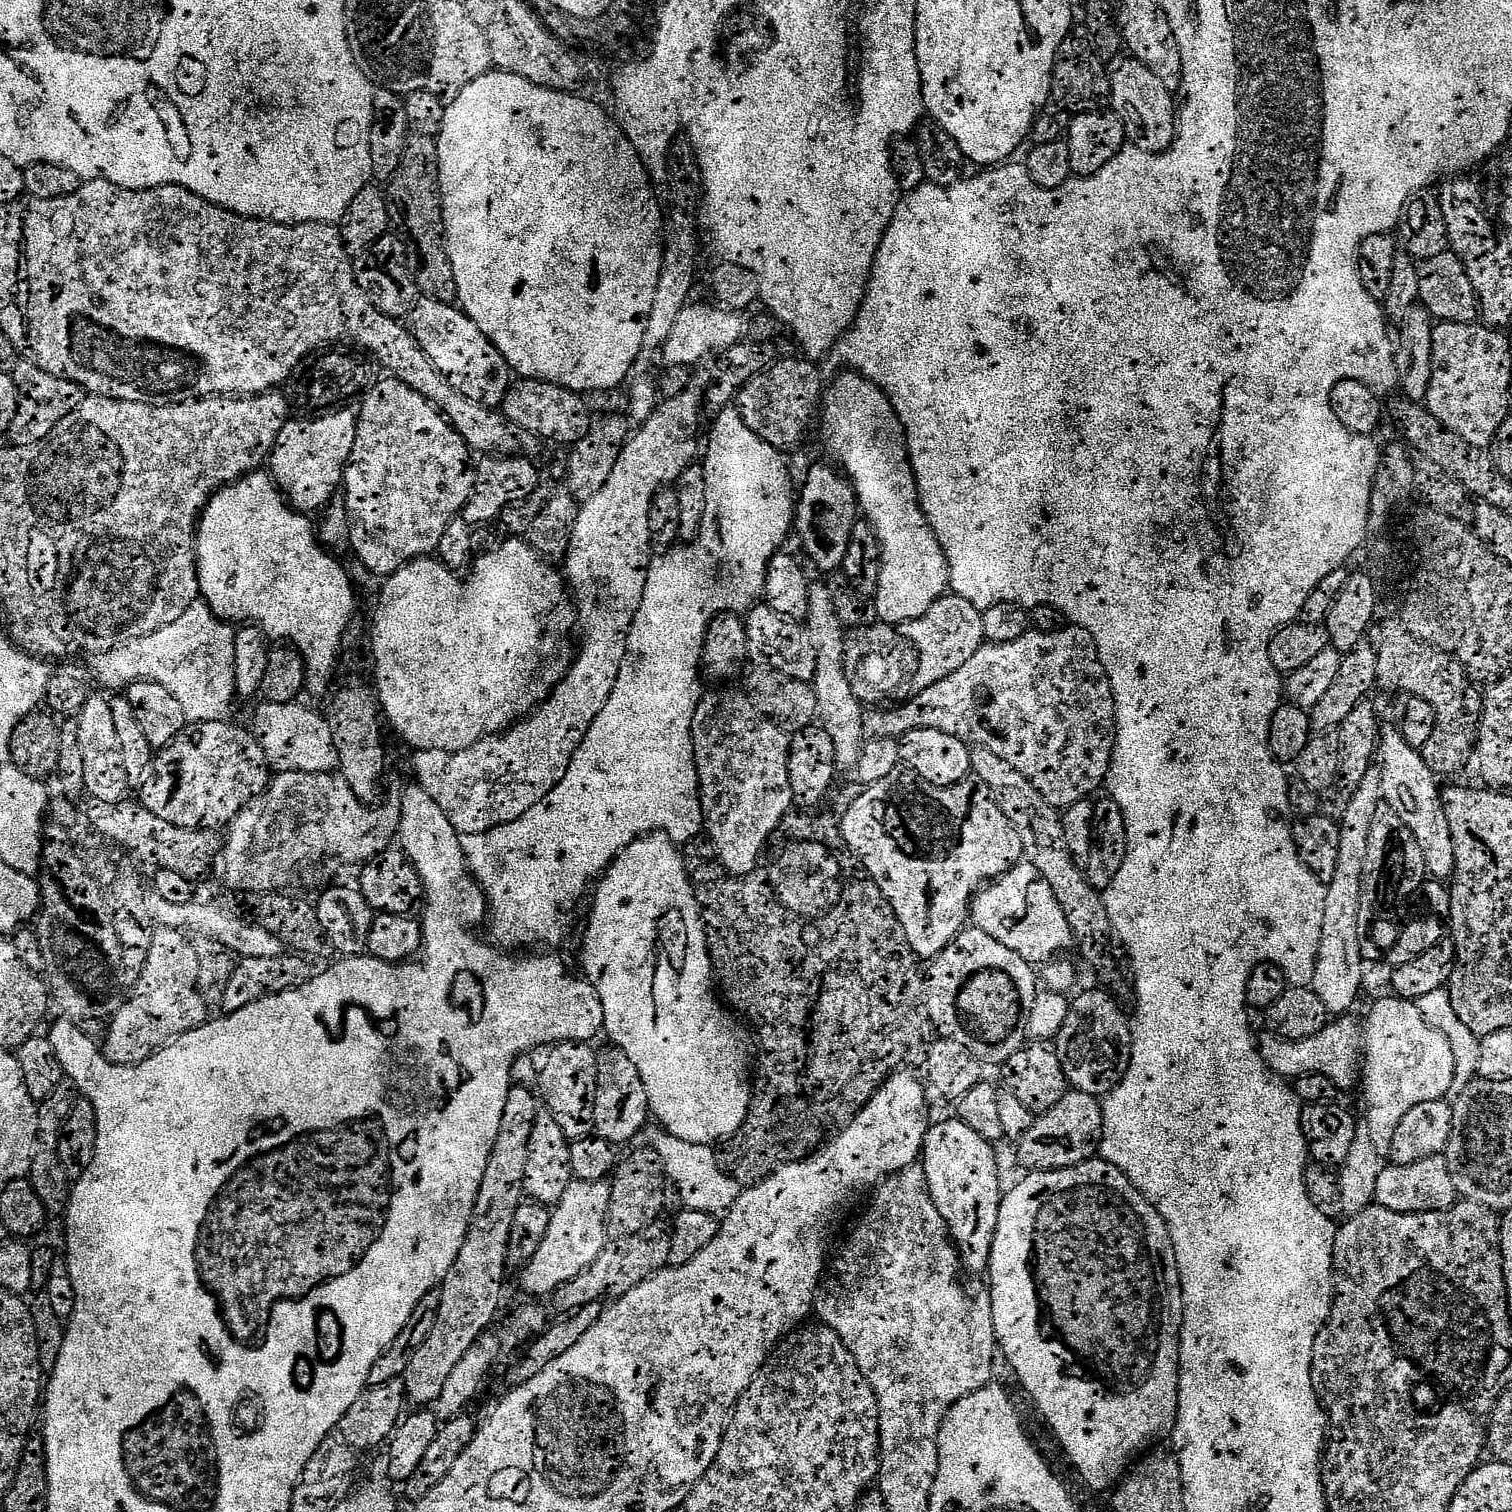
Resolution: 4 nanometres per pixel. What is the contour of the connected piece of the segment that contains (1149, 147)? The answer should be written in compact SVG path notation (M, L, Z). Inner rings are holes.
M1127 58L1115 69L1110 72L1110 79L1112 82L1112 95L1110 97L1111 111L1117 112L1120 115L1120 121L1124 124L1124 135L1135 147L1141 148L1144 152L1166 152L1172 147L1172 143L1176 141L1178 135L1178 100L1175 100L1173 89L1166 86L1166 82L1162 82L1162 78L1158 78L1158 74L1154 74L1154 70L1147 68L1141 60L1135 58Z

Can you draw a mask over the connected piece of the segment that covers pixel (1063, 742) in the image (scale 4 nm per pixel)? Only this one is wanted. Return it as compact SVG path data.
M1067 627L1057 632L1029 630L1005 644L985 642L970 662L958 666L954 674L919 689L913 700L897 708L869 711L864 718L865 737L895 734L902 738L910 730L938 728L966 742L980 742L984 732L997 732L1004 739L1004 745L1000 746L999 738L992 736L986 741L987 747L998 749L1001 756L1031 780L1051 808L1067 810L1074 802L1089 799L1091 792L1102 788L1112 769L1112 752L1116 749L1116 699L1094 638L1082 627Z

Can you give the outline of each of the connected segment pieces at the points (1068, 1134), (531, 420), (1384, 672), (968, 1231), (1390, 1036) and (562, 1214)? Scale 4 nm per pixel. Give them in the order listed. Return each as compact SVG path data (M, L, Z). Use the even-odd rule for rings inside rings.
M1070 1090L1046 1113L1037 1115L1019 1140L1020 1164L1028 1172L1053 1172L1073 1168L1097 1155L1104 1129L1104 1109L1095 1096Z
M525 379L516 380L520 388L512 388L512 396L504 395L502 411L510 422L522 426L526 430L535 432L541 438L553 436L560 444L571 446L577 444L592 428L594 417L588 413L588 404L579 392L571 392L557 384L548 384L544 380L537 380L535 384L527 384Z
M1402 612L1396 613L1386 628L1392 643L1388 640L1377 641L1380 670L1376 679L1377 687L1386 692L1408 692L1404 694L1421 697L1434 706L1434 733L1430 734L1429 741L1420 751L1435 774L1452 774L1471 759L1476 739L1475 728L1483 713L1483 693L1470 688L1471 679L1463 664L1432 645L1421 633L1412 630Z
M959 1118L944 1120L941 1124L933 1123L924 1140L922 1167L924 1180L928 1183L928 1191L932 1193L932 1201L938 1206L938 1214L948 1227L953 1245L962 1261L963 1267L972 1272L987 1273L988 1259L994 1246L994 1234L998 1230L998 1214L1002 1199L1000 1188L1000 1164L996 1161L993 1141L982 1138Z
M1387 994L1381 1000L1371 1002L1367 1009L1372 1014L1368 1020L1368 1055L1364 1057L1362 1077L1364 1076L1364 1104L1368 1107L1367 1123L1384 1138L1391 1137L1392 1131L1406 1118L1406 1110L1410 1110L1418 1102L1439 1100L1447 1097L1455 1080L1455 1054L1444 1033L1435 1029L1422 1016L1419 1006L1408 998L1395 994Z
M574 1178L570 1186L566 1186L566 1194L562 1194L562 1198L552 1208L550 1230L546 1230L546 1242L538 1246L538 1254L534 1254L532 1261L522 1269L524 1288L532 1295L529 1297L551 1297L566 1280L571 1280L576 1273L584 1271L604 1249L610 1239L608 1206L611 1193L611 1187L603 1179Z

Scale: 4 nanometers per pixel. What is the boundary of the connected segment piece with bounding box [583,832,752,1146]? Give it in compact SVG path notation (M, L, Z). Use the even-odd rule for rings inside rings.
M650 832L647 836L641 836L630 846L626 846L616 856L616 859L608 865L608 871L599 877L595 885L596 897L592 900L592 917L588 920L588 929L584 932L584 972L589 984L593 984L602 998L604 1010L604 1032L609 1036L611 1043L621 1048L634 1066L638 1066L638 1074L642 1078L642 1086L646 1086L648 1106L651 1115L655 1117L659 1125L670 1135L676 1135L686 1142L715 1145L723 1141L725 1134L732 1131L736 1125L741 1125L747 1117L748 1107L752 1105L752 1097L743 1081L744 1064L748 1064L748 1050L732 1046L730 1036L724 1030L712 1028L712 1024L704 1018L704 996L706 990L700 984L698 966L700 966L700 919L694 914L701 909L701 903L696 900L693 888L693 877L689 876L688 869L684 865L681 849L665 832Z

